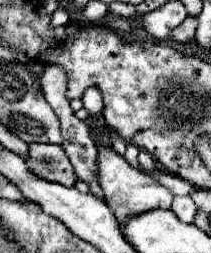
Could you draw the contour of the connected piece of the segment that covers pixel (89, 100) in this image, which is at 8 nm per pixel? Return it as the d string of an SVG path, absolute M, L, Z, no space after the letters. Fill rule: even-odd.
M87 88L81 100L83 100L83 108L89 114L99 114L103 110L103 96L97 88Z

